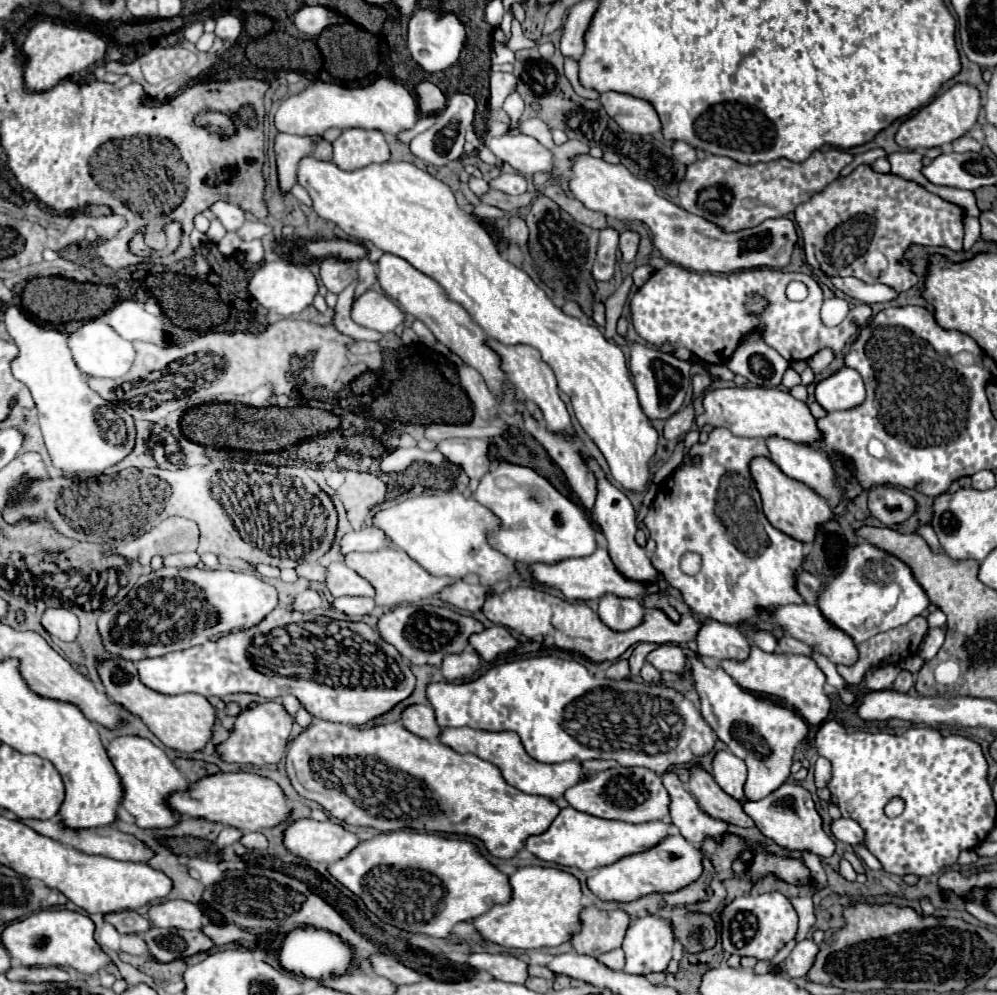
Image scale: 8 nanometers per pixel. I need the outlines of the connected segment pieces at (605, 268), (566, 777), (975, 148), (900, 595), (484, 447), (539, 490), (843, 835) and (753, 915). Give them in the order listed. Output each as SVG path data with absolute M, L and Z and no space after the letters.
M603 229L599 235L599 247L597 247L597 263L593 267L595 281L609 281L615 271L617 263L617 243L619 233L615 229Z
M461 727L461 729L443 729L439 739L445 745L449 745L451 749L455 749L457 753L471 753L471 755L477 755L477 757L497 765L501 769L503 777L507 779L507 783L511 783L513 787L517 787L523 793L559 799L559 797L563 797L563 793L569 787L573 787L585 779L585 771L579 761L565 761L565 763L555 763L555 765L535 761L533 757L527 755L527 751L521 745L521 739L513 731L481 731L481 729Z
M965 135L965 137L961 137L961 139L951 143L951 151L957 151L957 153L967 153L967 151L979 153L981 151L981 143L977 143L973 137Z
M865 541L849 551L843 571L835 579L825 581L817 605L821 613L849 633L855 643L863 643L871 635L895 629L923 615L931 601L913 577L913 571L899 557Z
M445 439L437 449L471 479L481 479L489 471L489 439Z
M495 463L471 497L489 507L501 519L501 529L489 535L489 539L497 551L513 561L527 565L553 565L571 557L593 555L597 547L595 531L585 519L583 511L529 467Z
M837 819L837 821L833 821L831 831L839 841L843 841L847 845L863 845L865 843L865 831L853 819Z
M751 893L737 897L729 903L721 915L723 927L723 949L739 957L755 957L759 961L771 961L777 951L783 949L797 933L797 913L787 897L781 893Z

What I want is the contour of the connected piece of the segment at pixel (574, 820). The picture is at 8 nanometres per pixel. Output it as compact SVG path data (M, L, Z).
M573 807L561 809L561 813L555 817L555 823L543 833L527 839L525 849L537 855L543 861L559 863L565 867L579 867L581 871L591 871L603 865L611 865L627 855L647 851L655 845L659 845L669 835L671 823L667 821L647 821L647 823L625 823L625 821L613 821L613 819L601 819L595 815L581 813Z

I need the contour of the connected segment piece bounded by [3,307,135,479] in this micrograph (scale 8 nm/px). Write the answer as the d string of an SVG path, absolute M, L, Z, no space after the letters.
M9 307L3 321L19 349L19 357L11 365L13 375L29 387L35 399L39 425L53 467L59 469L63 477L85 479L99 477L105 469L121 463L135 447L133 417L87 387L83 373L71 359L67 335L53 327L35 323L29 315L23 315L23 309L19 307Z

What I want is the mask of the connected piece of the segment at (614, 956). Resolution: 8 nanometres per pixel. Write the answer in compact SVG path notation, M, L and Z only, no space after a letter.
M615 949L615 951L609 951L607 955L601 955L599 961L601 961L605 967L613 969L613 971L621 971L621 969L623 969L623 963L625 963L621 949Z

